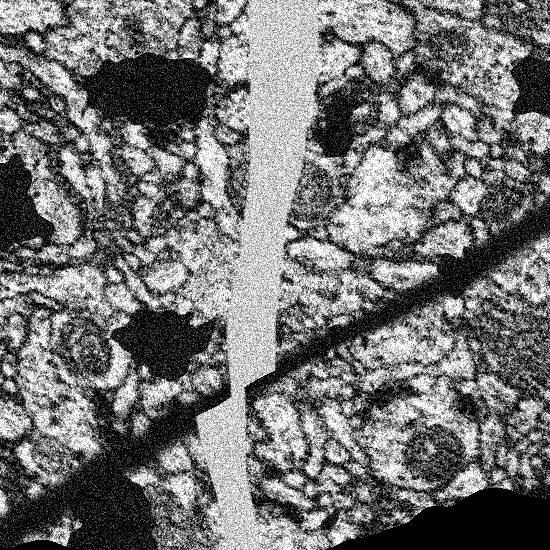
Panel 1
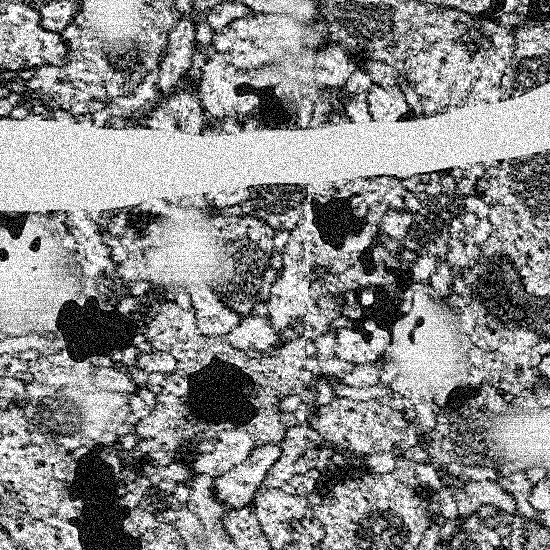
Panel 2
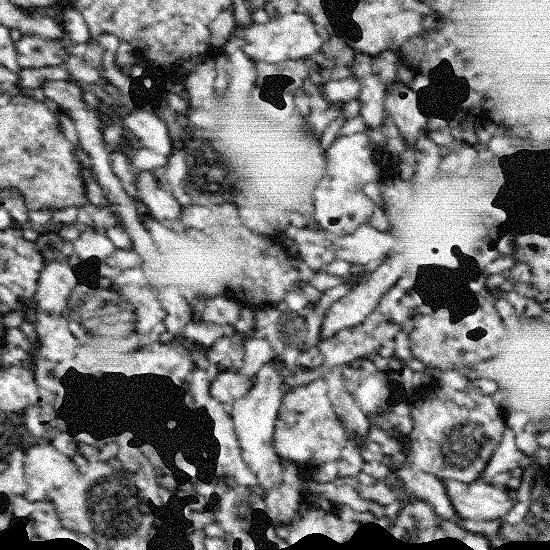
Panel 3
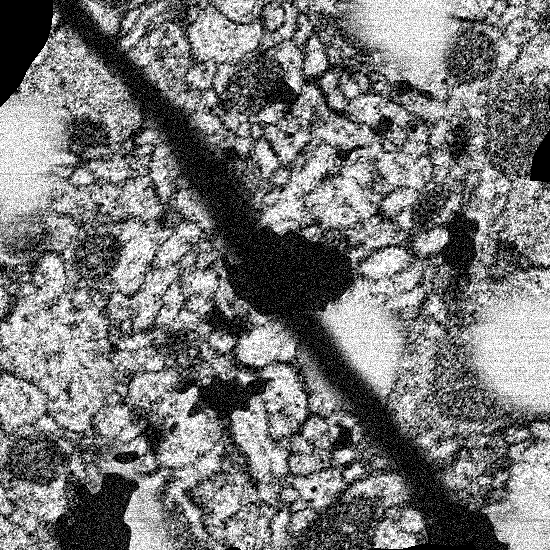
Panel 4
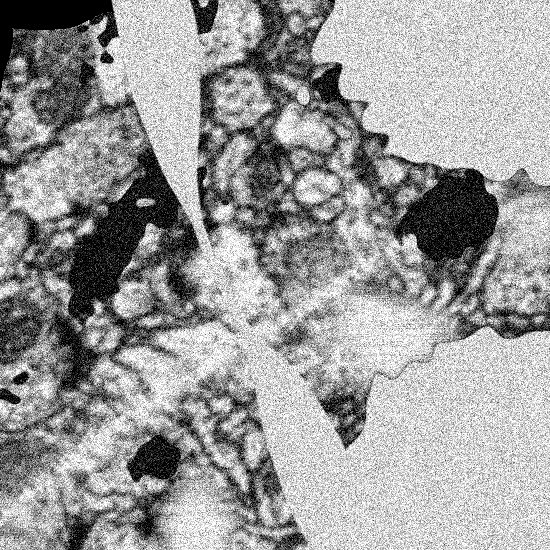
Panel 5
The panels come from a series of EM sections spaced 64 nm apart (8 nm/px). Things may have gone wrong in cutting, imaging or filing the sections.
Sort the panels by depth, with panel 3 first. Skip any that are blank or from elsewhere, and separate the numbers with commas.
3, 5, 1, 2, 4

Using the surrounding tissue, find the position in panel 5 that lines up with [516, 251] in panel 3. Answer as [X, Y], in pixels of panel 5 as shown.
[75, 377]

